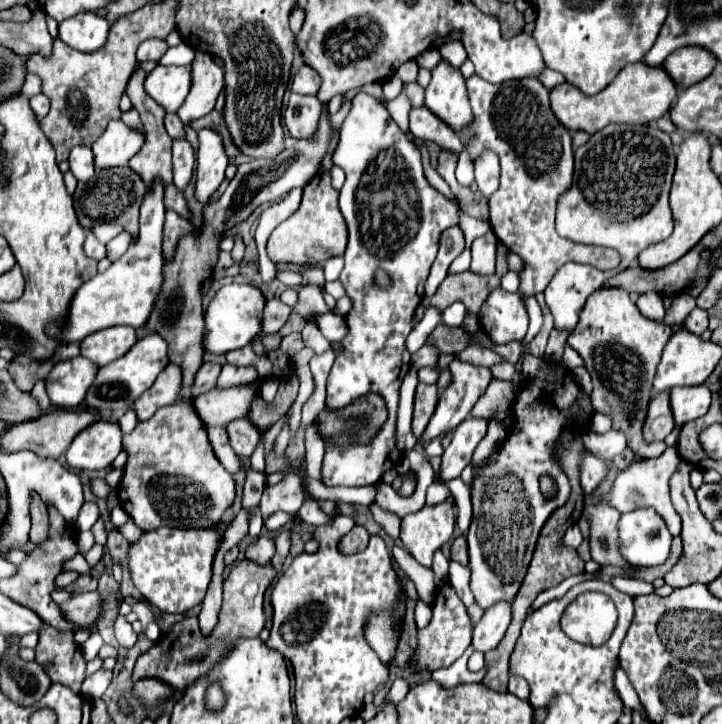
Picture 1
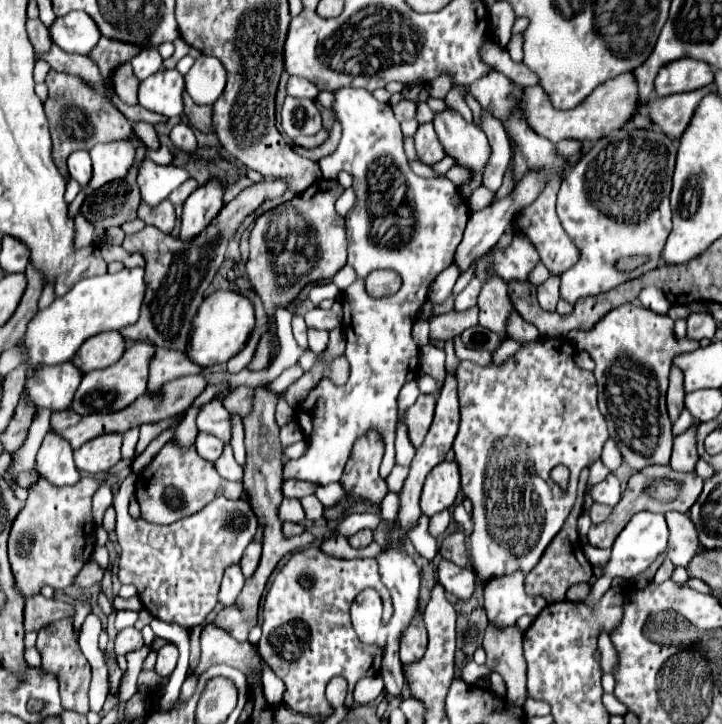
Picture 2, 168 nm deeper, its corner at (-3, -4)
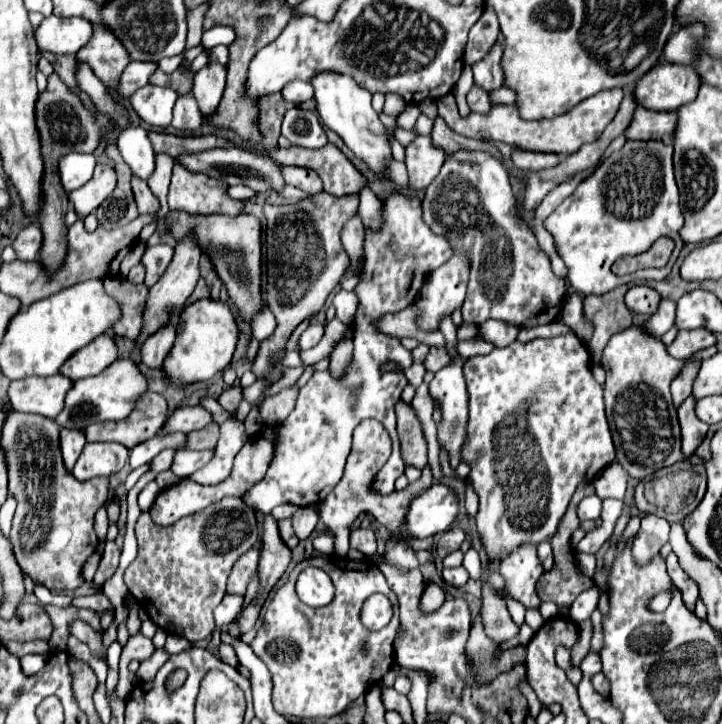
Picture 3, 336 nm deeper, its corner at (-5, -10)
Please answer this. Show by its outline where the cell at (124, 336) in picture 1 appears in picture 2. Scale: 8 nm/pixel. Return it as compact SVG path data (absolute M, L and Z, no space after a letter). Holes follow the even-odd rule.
M118 331L98 333L96 337L90 337L82 343L78 353L72 357L72 363L84 373L94 369L106 369L122 357L124 349L124 337Z

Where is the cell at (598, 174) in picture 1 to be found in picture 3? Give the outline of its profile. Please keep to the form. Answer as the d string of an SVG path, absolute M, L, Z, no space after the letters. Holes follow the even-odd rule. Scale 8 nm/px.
M626 141L620 151L614 151L590 177L580 181L576 191L544 221L544 227L552 233L560 257L568 267L570 287L586 297L604 295L644 277L664 279L670 275L684 245L678 235L682 223L684 217L672 169L672 147L662 141ZM660 237L670 237L676 243L666 267L643 269L626 277L616 277L610 271L616 259L644 253Z

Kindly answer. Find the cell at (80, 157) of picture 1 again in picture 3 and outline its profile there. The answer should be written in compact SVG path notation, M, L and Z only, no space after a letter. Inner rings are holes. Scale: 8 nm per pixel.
M76 153L64 155L64 159L60 159L60 177L64 189L70 193L82 187L86 181L90 181L94 165L96 165L94 155L76 155Z

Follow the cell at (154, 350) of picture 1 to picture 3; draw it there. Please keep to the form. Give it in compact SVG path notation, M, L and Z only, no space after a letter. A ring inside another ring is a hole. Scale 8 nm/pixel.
M116 359L100 375L74 381L74 387L66 395L66 407L56 417L56 423L66 429L84 429L100 421L126 419L146 391L148 391L148 379L138 369L138 363L134 363L132 359Z

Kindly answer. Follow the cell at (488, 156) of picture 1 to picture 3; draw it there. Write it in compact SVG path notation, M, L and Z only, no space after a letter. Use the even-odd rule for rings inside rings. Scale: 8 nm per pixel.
M478 87L470 89L470 93L468 93L468 105L470 105L472 113L478 113L478 115L488 115L488 111L492 109L488 93L480 91Z

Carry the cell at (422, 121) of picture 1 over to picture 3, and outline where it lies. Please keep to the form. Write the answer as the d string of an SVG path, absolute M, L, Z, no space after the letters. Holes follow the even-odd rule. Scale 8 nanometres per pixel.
M418 135L408 147L406 147L406 167L410 175L410 185L420 191L432 183L432 179L438 175L442 163L446 159L446 153L442 147L432 145L430 135Z

